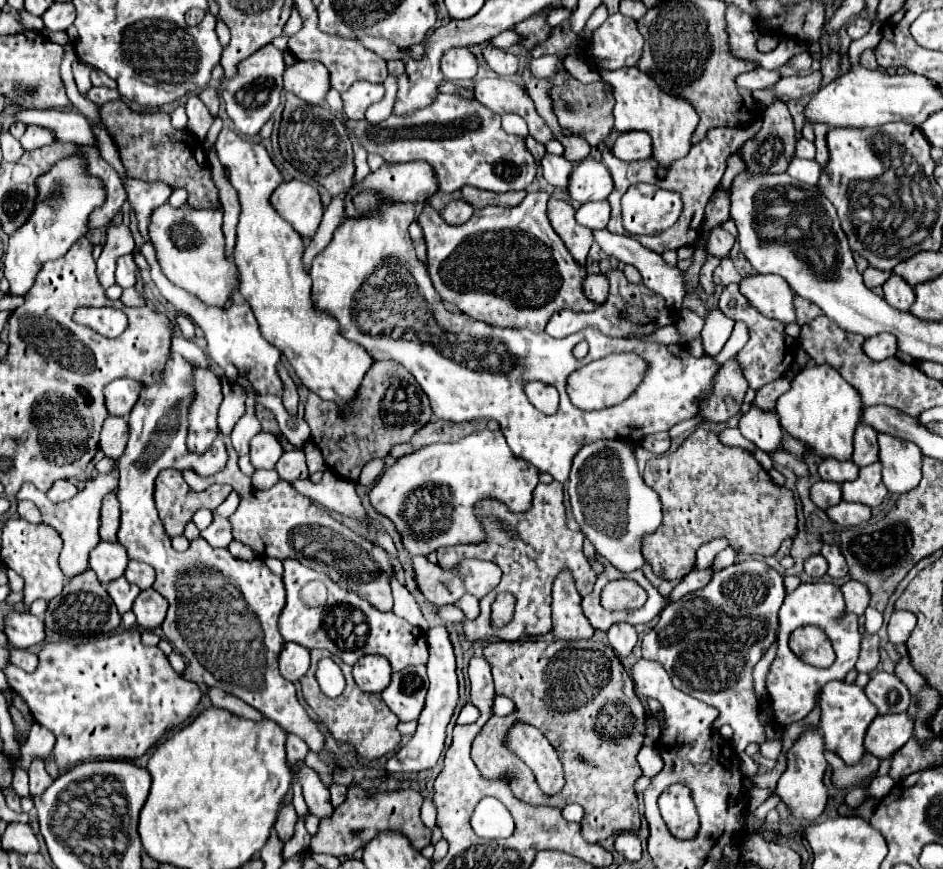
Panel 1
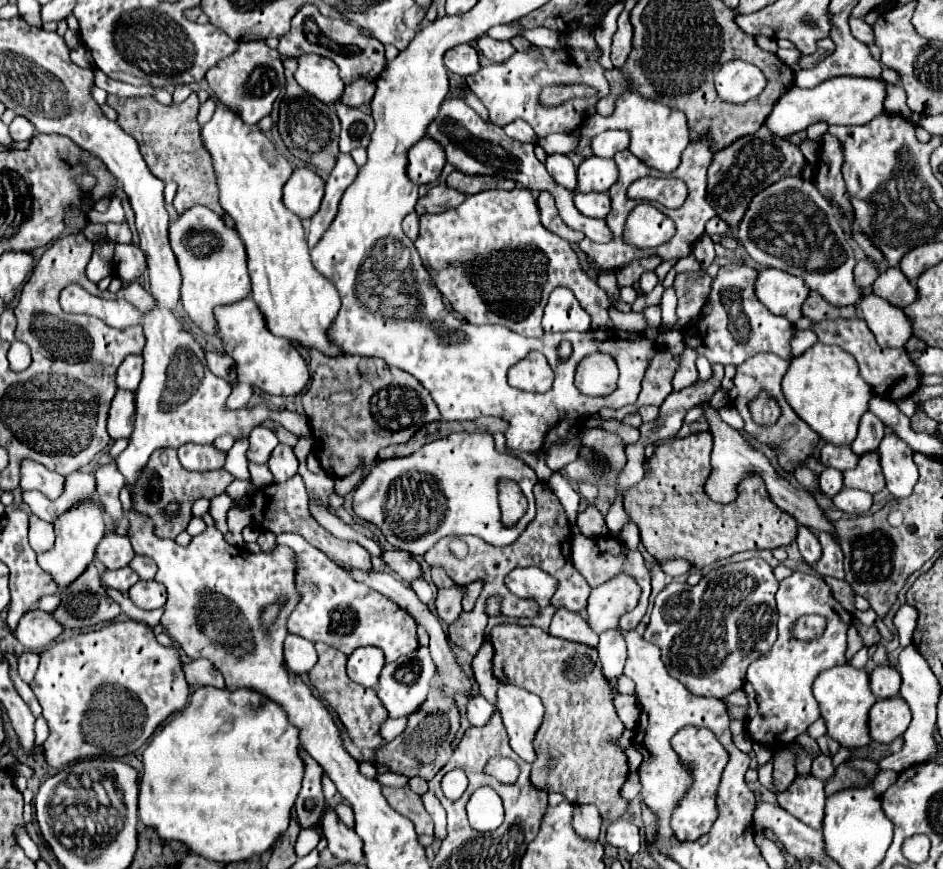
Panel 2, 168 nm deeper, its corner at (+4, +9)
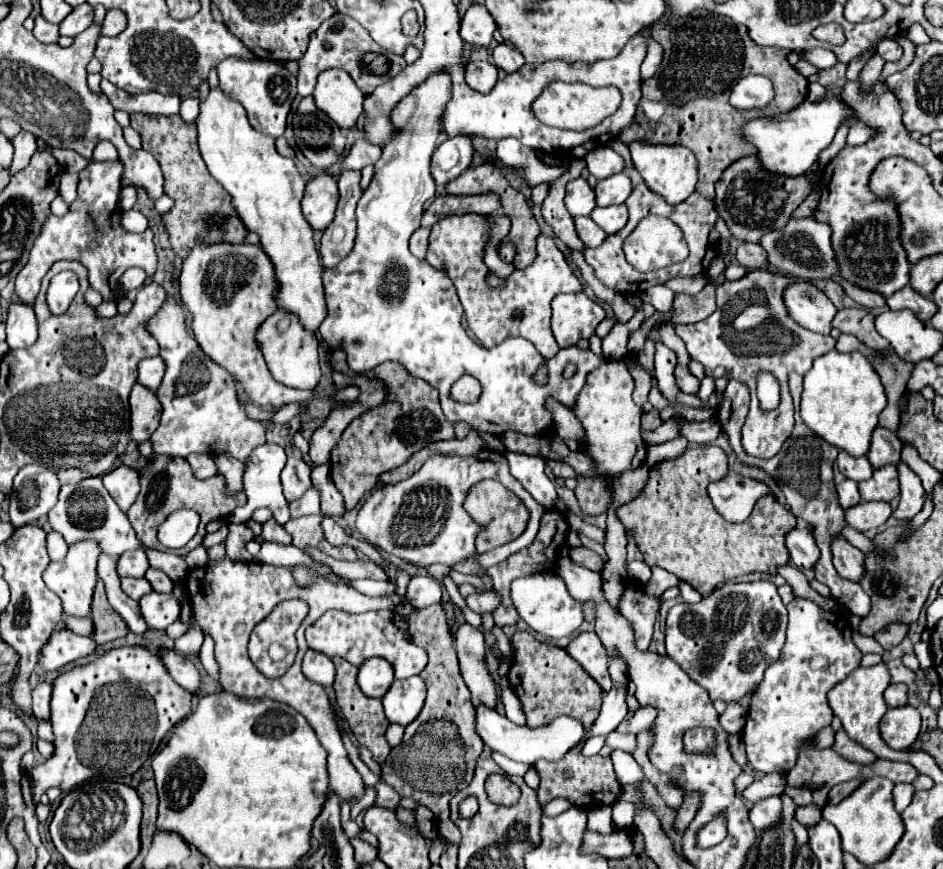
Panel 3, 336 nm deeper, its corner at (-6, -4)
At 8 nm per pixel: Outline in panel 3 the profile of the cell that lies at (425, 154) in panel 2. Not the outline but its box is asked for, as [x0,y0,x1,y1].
[432,135,474,185]

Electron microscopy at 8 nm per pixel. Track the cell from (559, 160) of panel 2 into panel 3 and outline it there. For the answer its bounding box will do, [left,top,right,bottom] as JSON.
[566,177,596,217]

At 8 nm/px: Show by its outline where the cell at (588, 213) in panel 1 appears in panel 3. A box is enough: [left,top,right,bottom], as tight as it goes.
[592,205,628,235]

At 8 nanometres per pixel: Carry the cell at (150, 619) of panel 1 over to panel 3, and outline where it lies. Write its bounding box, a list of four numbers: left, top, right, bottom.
[140,591,180,631]

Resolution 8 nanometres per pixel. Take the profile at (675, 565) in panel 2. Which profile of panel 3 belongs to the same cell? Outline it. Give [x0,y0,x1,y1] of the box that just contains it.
[644,567,680,597]

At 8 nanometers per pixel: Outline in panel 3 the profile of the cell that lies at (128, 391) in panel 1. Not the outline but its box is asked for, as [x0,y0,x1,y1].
[138,357,164,391]

